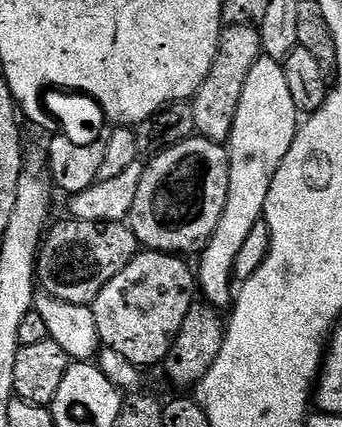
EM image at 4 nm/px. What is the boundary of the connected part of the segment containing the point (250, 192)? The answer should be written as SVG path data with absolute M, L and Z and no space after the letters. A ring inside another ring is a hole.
M262 58L251 68L247 84L243 84L243 97L239 99L239 112L235 112L235 124L227 143L229 152L229 187L227 204L213 237L199 255L199 290L210 306L225 308L234 301L235 256L243 249L243 240L251 236L251 228L262 221L267 192L271 192L271 180L279 172L279 164L291 152L291 144L297 135L299 111L291 100L291 88L287 84L285 67L278 59Z

